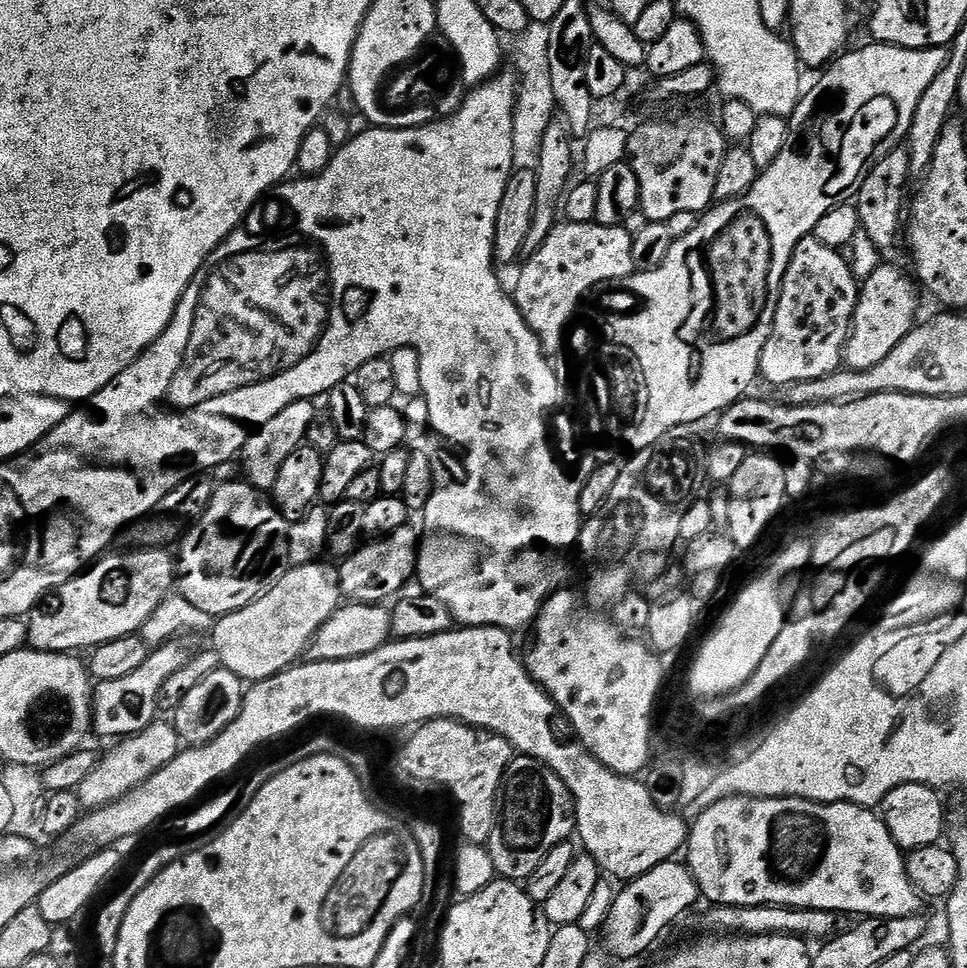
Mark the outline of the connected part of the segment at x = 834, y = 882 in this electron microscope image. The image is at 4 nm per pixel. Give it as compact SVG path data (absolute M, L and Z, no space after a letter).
M729 798L707 810L699 813L700 820L691 821L690 831L688 833L688 843L686 845L686 863L688 869L692 871L692 877L696 880L696 885L700 887L701 897L706 901L709 900L709 905L719 906L722 908L753 908L754 906L766 906L771 904L773 908L807 908L813 912L835 912L843 914L849 912L850 915L856 916L852 918L871 918L874 920L889 920L890 918L910 918L911 916L921 915L920 903L922 897L919 892L913 888L912 883L908 881L908 870L906 867L905 853L896 845L894 838L890 838L890 830L886 830L884 821L880 819L879 815L871 807L861 806L859 804L817 804L814 800L797 800L795 798Z

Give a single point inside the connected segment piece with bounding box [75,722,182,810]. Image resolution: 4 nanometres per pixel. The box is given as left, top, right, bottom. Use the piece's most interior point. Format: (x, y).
(131, 762)

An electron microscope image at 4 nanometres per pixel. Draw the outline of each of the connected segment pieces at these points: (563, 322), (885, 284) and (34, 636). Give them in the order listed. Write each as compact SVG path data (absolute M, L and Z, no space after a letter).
M557 222L550 230L550 234L546 234L546 242L542 242L542 246L538 246L538 250L527 257L528 261L526 261L527 259L523 261L523 264L525 263L524 269L521 270L520 277L516 280L516 292L514 291L514 299L516 301L516 305L518 306L518 310L522 314L522 318L528 323L530 330L538 338L538 342L541 346L544 347L545 353L553 354L552 352L558 351L563 344L565 347L566 332L564 336L564 327L571 322L572 315L575 314L576 307L580 304L580 299L582 299L583 296L591 290L591 288L596 288L599 284L608 284L611 280L620 280L619 282L627 281L628 277L637 271L638 265L636 263L636 259L634 258L634 250L632 249L633 239L633 233L627 232L623 226L606 226L605 224L598 224L595 222L590 224Z
M888 262L881 263L879 268L870 274L870 278L863 281L856 313L852 319L852 331L848 341L844 343L843 363L847 367L866 370L870 366L878 366L902 338L917 323L916 317L916 288L917 285L900 268Z
M162 548L145 552L124 550L121 553L121 556L108 554L97 559L87 570L73 576L62 587L56 589L54 598L45 599L42 606L33 608L27 617L27 647L34 652L76 654L79 653L79 648L91 650L106 642L114 642L114 638L137 635L151 615L162 606L164 600L173 591L178 580L178 568L174 563L173 553L171 556L171 551Z

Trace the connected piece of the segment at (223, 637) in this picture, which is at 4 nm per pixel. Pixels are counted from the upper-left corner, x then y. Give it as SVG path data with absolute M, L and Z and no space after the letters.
M324 563L289 567L282 582L265 596L215 621L210 648L218 654L223 668L245 682L268 680L293 667L307 653L322 626L342 604L340 569L335 563Z

